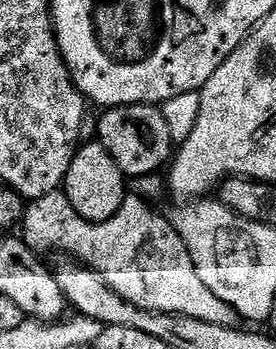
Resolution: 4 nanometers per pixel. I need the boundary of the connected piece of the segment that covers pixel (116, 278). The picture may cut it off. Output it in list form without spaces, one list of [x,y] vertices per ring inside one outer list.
[[[63,190],[51,191],[25,206],[21,229],[21,238],[29,250],[38,255],[52,249],[69,253],[69,258],[98,272],[112,292],[136,308],[194,317],[198,321],[210,321],[210,325],[237,326],[235,309],[214,297],[202,284],[188,247],[171,220],[164,219],[146,205],[131,207],[124,204],[114,217],[100,223],[88,223],[72,208]]]

